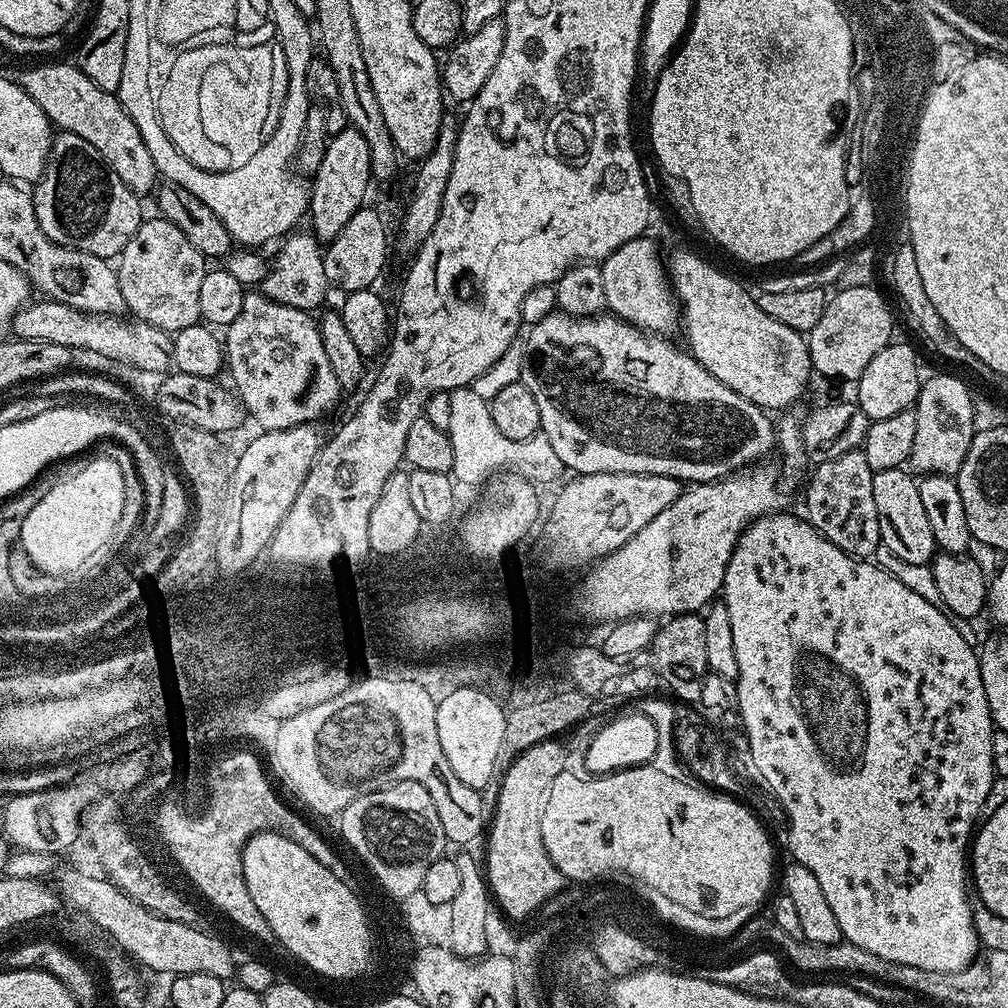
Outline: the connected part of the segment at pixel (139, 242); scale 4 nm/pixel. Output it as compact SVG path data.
M154 216L141 221L116 262L125 309L135 319L169 334L199 323L199 290L208 271L206 264L206 257L169 220Z

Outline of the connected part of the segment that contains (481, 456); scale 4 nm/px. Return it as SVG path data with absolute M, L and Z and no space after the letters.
M471 387L456 388L449 396L450 426L446 431L454 451L451 475L457 483L480 486L487 483L492 476L510 471L538 486L543 486L556 481L565 473L564 463L543 432L536 432L530 439L506 439L495 425L494 418L490 416L489 401L477 396Z

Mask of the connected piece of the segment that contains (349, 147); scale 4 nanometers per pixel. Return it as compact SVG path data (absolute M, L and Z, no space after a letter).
M341 127L329 139L321 165L310 180L310 228L317 240L327 242L342 234L342 226L354 218L359 208L365 207L368 184L372 183L370 146L366 146L366 138L354 127Z

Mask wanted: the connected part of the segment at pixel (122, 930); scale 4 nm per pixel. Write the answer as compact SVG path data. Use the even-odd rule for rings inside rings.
M57 867L54 873L55 891L59 899L64 900L70 907L76 908L77 913L83 914L97 924L101 933L107 934L133 961L145 964L148 968L153 968L156 972L168 972L172 976L181 976L182 974L214 974L214 978L225 982L231 981L234 976L234 960L232 964L232 952L216 936L211 936L211 931L195 928L182 922L167 920L157 916L155 912L149 912L138 902L134 902L121 892L111 880L96 876L83 876L76 868Z

